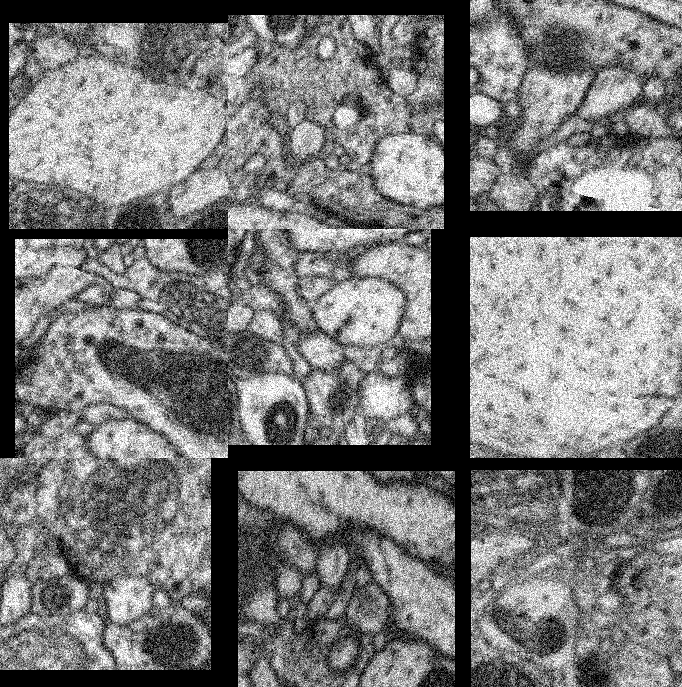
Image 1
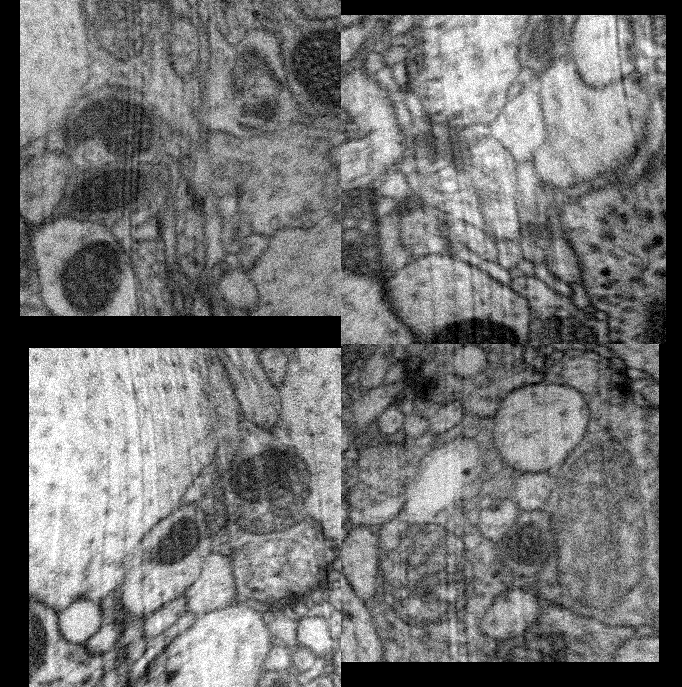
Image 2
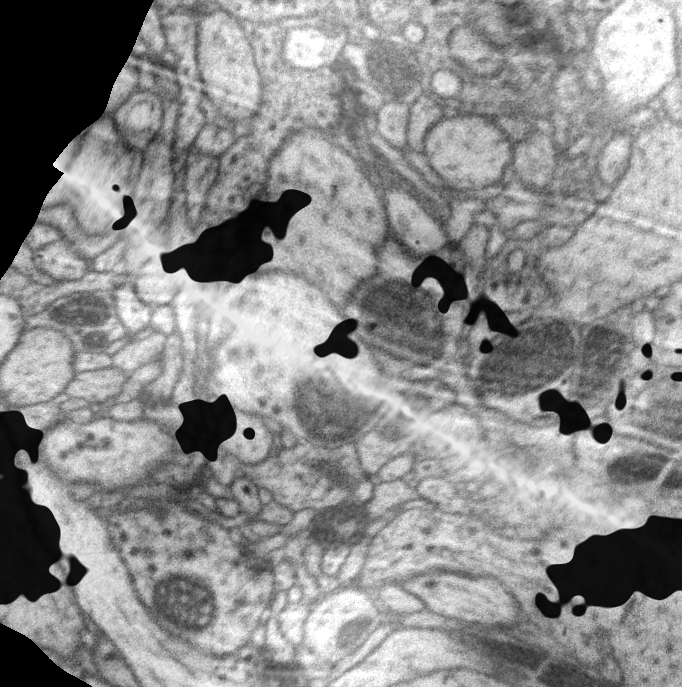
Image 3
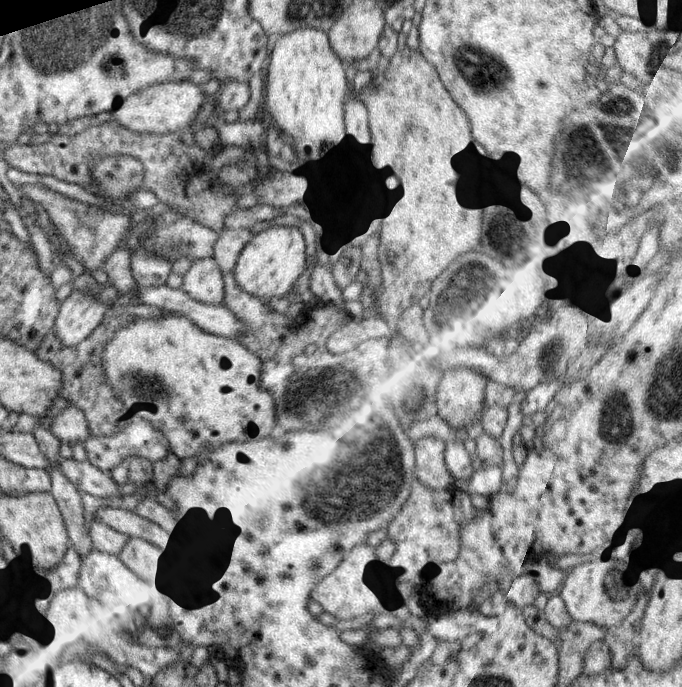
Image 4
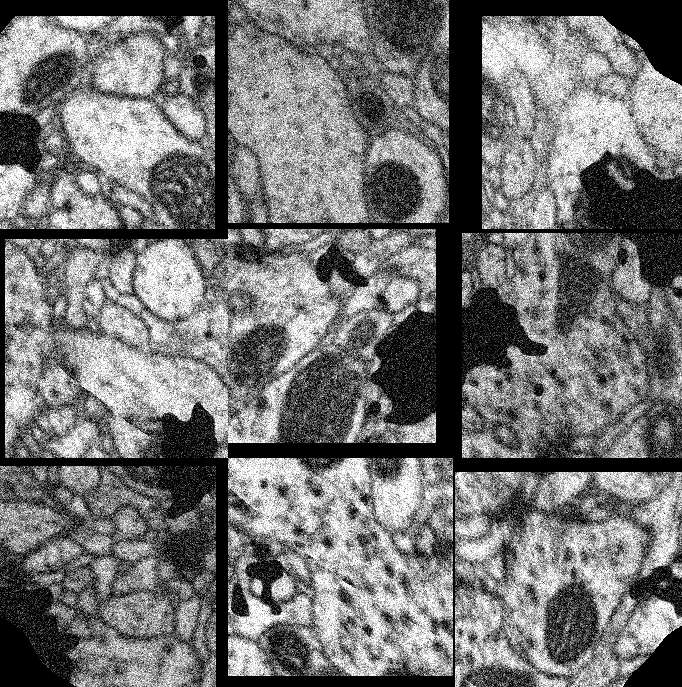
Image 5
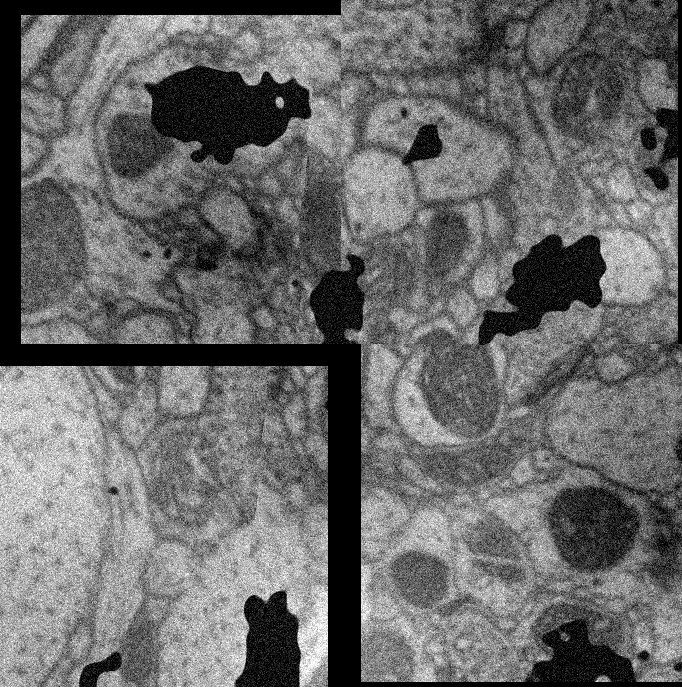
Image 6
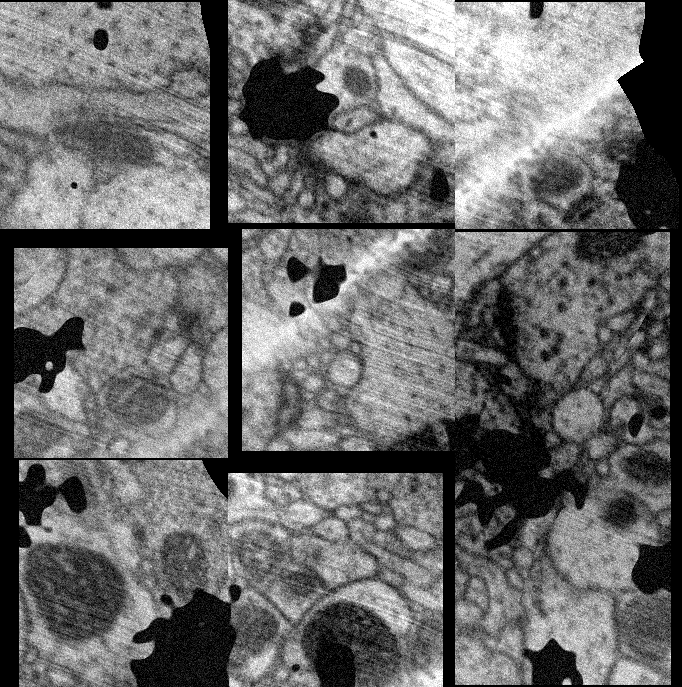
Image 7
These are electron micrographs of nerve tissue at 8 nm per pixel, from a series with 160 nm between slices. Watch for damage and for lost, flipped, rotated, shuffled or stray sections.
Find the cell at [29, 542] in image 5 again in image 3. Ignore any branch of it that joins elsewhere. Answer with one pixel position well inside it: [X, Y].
[225, 58]

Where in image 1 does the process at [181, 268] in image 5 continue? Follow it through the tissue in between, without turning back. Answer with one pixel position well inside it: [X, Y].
[417, 172]

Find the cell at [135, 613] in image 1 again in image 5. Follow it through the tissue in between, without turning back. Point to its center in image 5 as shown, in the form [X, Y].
[78, 472]

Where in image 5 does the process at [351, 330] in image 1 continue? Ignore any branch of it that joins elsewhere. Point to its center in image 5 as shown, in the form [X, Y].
[296, 466]

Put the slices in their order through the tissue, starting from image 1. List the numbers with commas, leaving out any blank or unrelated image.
1, 2, 6, 7, 3, 4, 5

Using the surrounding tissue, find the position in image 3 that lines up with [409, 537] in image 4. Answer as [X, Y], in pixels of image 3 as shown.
[309, 462]

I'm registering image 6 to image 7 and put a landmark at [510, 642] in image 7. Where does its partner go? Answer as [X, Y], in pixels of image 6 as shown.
[502, 71]

